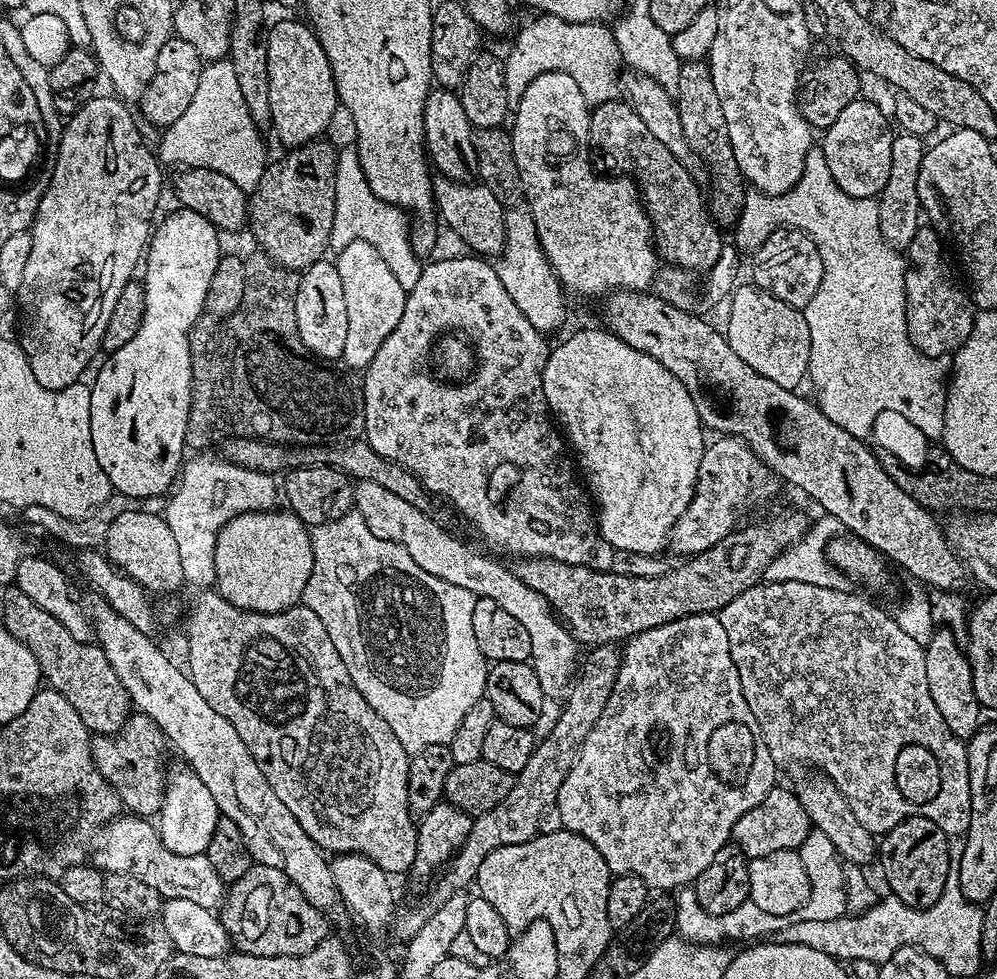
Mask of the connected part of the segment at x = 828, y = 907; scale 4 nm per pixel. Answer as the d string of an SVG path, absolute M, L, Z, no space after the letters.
M817 828L809 829L806 841L797 849L802 858L802 866L810 877L810 897L791 914L766 914L759 909L753 900L747 900L726 914L712 915L702 909L698 902L695 889L684 888L675 895L676 929L677 933L689 943L719 945L724 940L744 940L740 942L754 942L761 938L768 938L777 932L794 926L799 922L826 922L827 919L840 918L847 915L847 890L845 888L845 874L843 861L834 850L834 844L829 837Z

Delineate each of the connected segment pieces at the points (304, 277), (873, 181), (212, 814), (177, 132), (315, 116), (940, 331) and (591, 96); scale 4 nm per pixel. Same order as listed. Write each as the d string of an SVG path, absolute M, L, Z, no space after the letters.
M331 259L315 260L311 266L299 273L300 285L297 292L295 313L298 318L298 334L305 346L314 355L325 362L336 362L341 359L346 350L346 297L342 294L342 278L338 278L338 270Z
M858 98L850 102L850 106L846 106L846 110L842 110L842 115L834 121L834 126L823 129L822 147L826 166L830 166L834 182L838 182L838 186L846 190L846 194L870 200L879 197L881 190L886 186L886 178L890 178L890 146L894 132L893 129L888 129L888 120L884 117L883 110L874 101L864 99Z
M177 764L177 768L173 772L171 769L166 776L164 801L158 813L158 831L166 850L183 856L202 856L208 851L210 834L214 834L214 826L220 821L221 814L202 778L198 778L187 764Z
M227 59L213 60L201 67L198 90L194 90L190 106L186 106L182 118L163 129L161 136L164 137L158 156L165 165L181 163L190 168L218 170L218 174L226 174L246 194L256 189L266 167L261 129L254 126L250 110L246 110L234 66Z
M303 19L280 20L276 25L267 29L268 45L266 46L266 66L270 78L270 118L271 131L285 145L285 149L301 148L312 140L321 139L324 132L332 124L332 119L338 112L338 97L334 74L330 70L330 62L326 58L326 50L322 50L320 40L316 33Z
M922 226L914 234L914 242L906 249L906 263L908 273L906 278L906 310L908 311L908 333L912 339L912 344L919 352L924 352L927 356L944 358L944 355L955 353L966 342L970 334L977 313L974 311L972 297L967 291L964 292L956 285L956 280L952 277L952 268L948 265L948 260L944 257L944 248L940 245L940 236L934 229Z
M543 14L535 18L537 20L533 24L526 25L517 34L516 42L504 60L504 85L509 105L519 104L528 83L543 72L570 74L570 78L578 82L578 90L582 90L582 98L586 98L590 106L605 104L621 95L622 59L611 27L600 22L575 24L557 16Z

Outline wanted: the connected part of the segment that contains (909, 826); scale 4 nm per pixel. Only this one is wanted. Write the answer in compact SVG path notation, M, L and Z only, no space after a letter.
M911 816L894 830L885 832L878 844L878 865L884 871L887 891L898 897L906 906L929 908L942 898L946 890L946 878L950 874L950 837L930 818Z

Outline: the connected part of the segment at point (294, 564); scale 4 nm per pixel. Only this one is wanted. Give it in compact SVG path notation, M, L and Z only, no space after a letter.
M290 510L247 512L224 527L216 543L216 583L222 598L251 612L284 612L303 601L310 570L314 570L314 550L309 525L304 524Z

